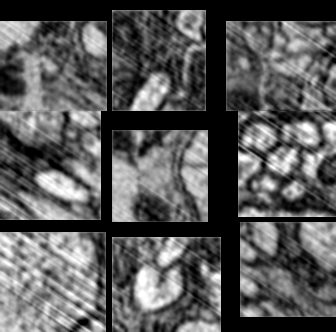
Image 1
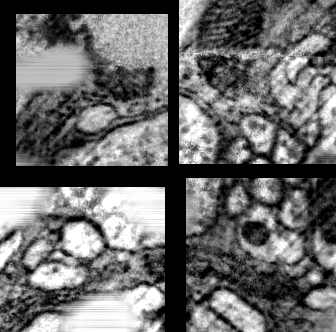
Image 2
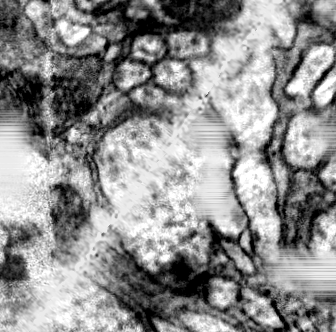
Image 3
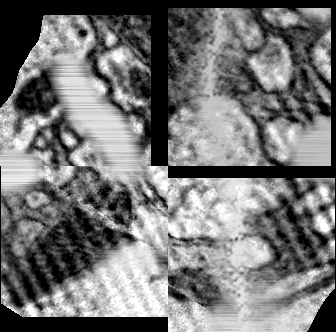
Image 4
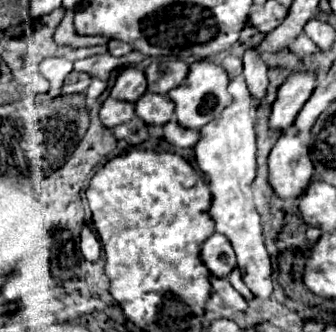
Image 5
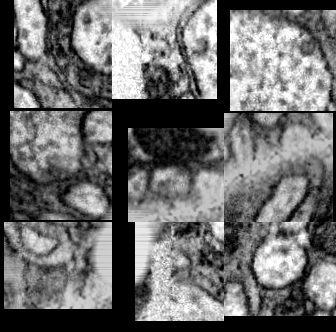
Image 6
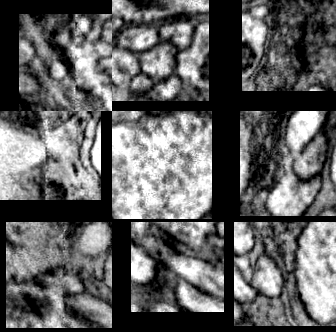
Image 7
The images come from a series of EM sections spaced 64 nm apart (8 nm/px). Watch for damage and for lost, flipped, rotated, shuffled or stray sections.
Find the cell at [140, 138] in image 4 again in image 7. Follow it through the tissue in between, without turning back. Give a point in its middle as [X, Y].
[164, 93]

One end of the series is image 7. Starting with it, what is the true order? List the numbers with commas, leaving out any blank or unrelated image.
7, 4, 1, 2, 6, 3, 5

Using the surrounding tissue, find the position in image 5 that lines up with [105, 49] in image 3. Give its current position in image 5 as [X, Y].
[87, 86]

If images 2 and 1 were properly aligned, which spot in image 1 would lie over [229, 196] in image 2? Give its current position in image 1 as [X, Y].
[294, 203]

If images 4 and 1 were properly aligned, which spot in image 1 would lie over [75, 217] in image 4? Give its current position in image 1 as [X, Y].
[249, 101]

